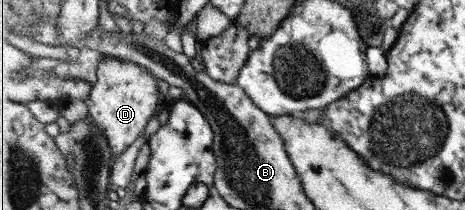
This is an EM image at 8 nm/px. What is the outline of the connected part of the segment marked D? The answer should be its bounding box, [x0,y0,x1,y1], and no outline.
[86,59,162,160]

